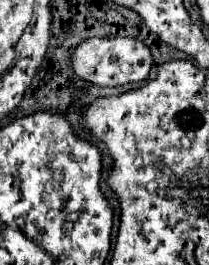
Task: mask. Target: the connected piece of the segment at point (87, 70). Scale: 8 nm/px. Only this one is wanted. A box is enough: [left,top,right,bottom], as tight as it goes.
[71,37,153,87]

